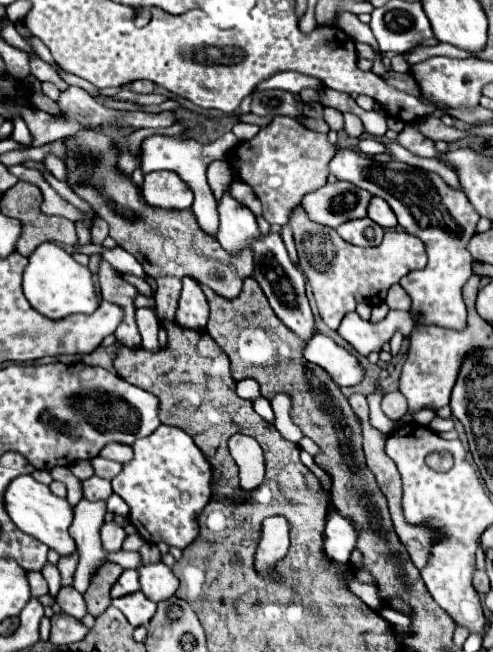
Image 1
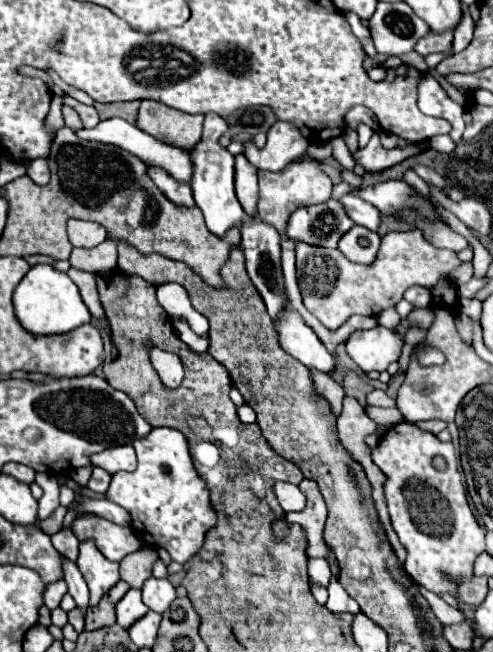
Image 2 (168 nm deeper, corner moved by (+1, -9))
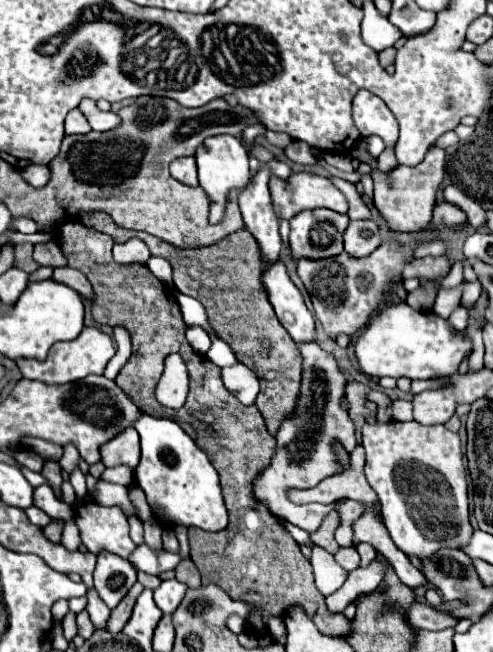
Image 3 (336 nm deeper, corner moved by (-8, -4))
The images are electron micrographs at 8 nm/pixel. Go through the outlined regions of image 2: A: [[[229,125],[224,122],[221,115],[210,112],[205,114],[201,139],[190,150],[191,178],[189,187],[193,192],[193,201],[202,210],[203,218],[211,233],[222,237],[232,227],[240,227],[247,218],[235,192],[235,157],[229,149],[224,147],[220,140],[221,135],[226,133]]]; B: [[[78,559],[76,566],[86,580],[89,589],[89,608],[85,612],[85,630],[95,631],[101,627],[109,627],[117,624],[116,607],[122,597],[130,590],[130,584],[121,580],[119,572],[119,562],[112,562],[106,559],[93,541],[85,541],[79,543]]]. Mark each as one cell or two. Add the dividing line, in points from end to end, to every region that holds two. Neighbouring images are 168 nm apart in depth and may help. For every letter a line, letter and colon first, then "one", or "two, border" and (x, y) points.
A: one
B: two, border (120, 579), (96, 605), (89, 606)

